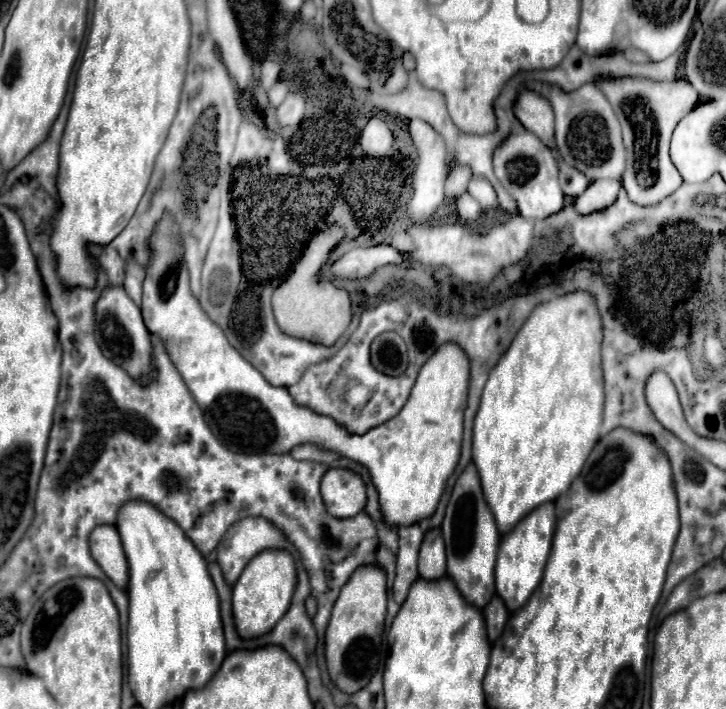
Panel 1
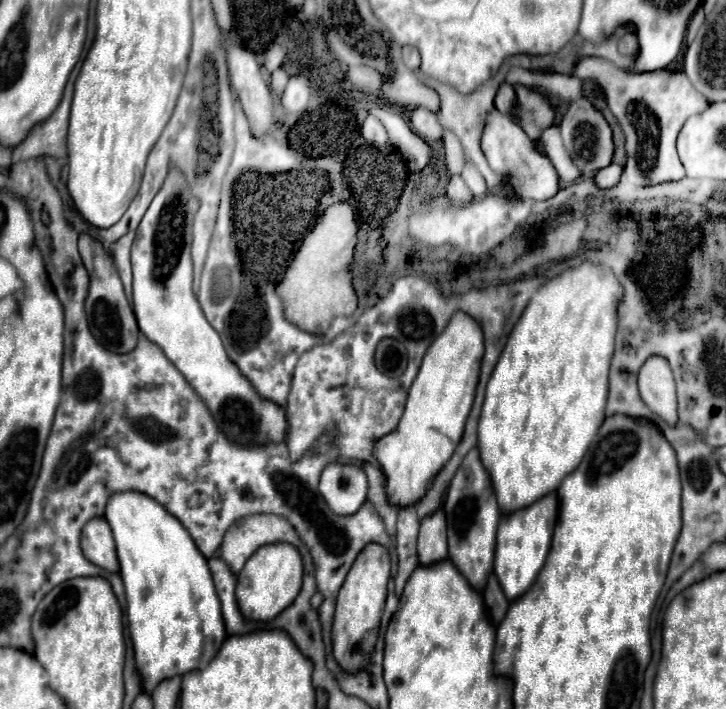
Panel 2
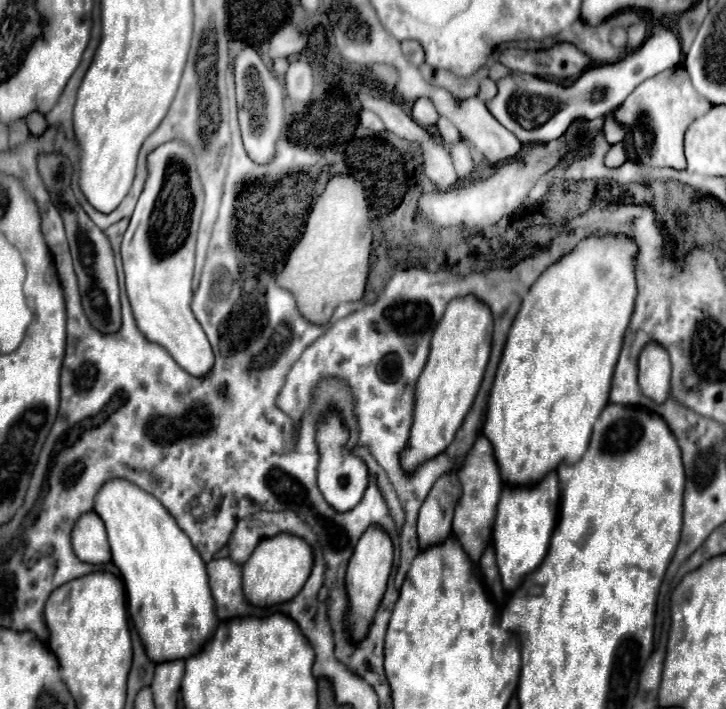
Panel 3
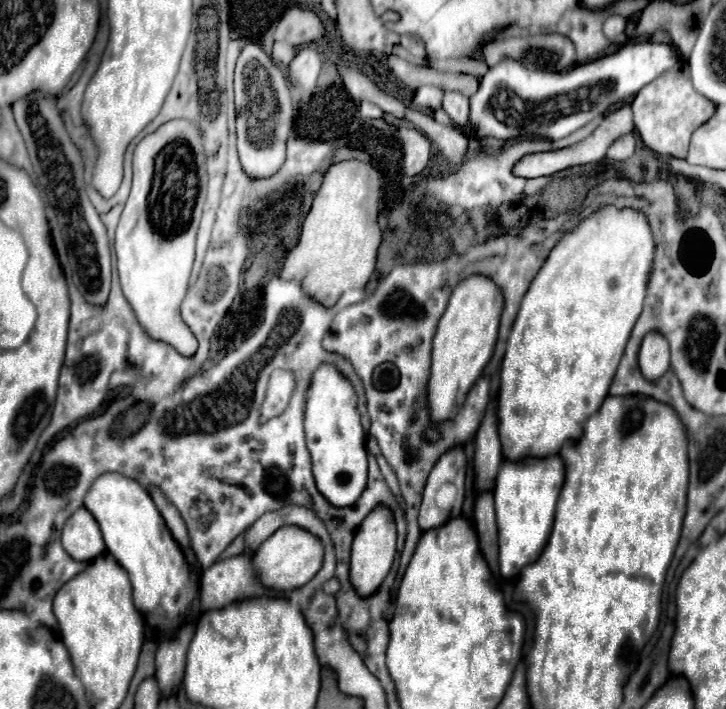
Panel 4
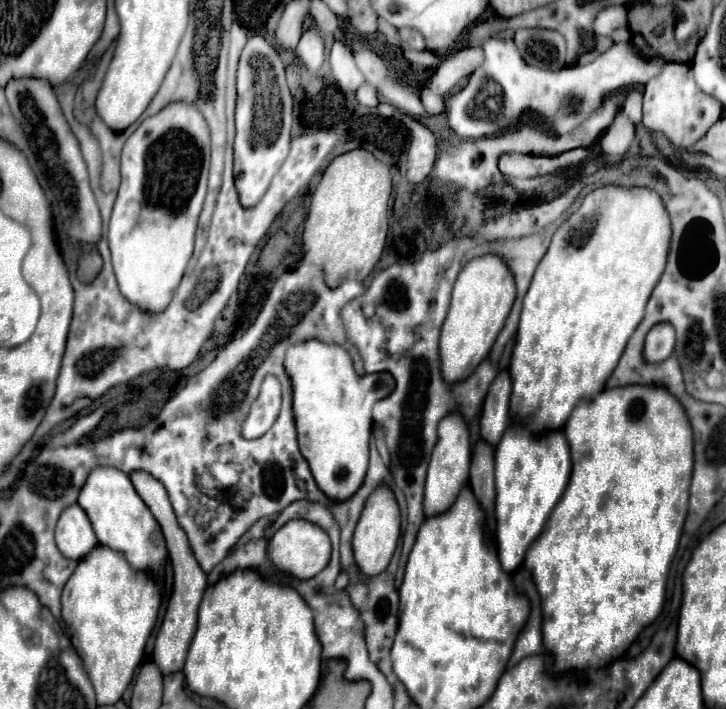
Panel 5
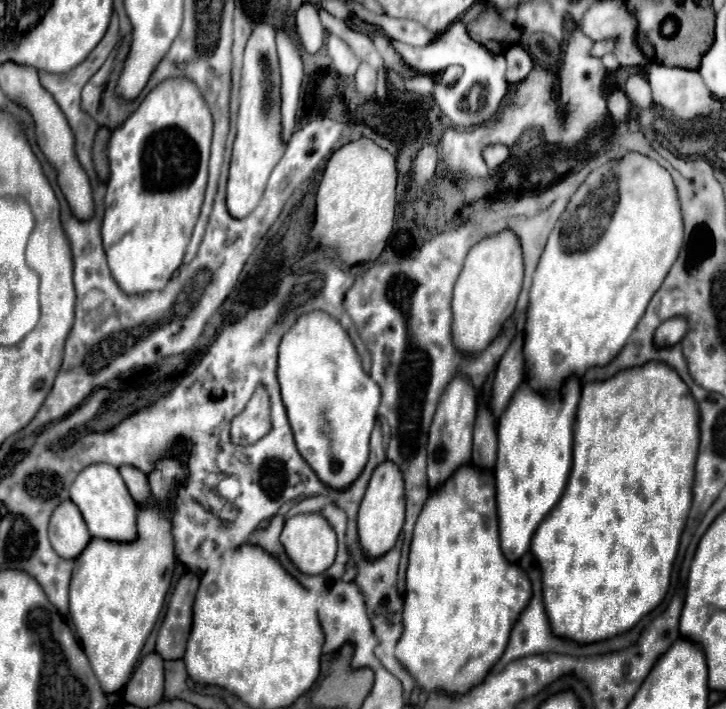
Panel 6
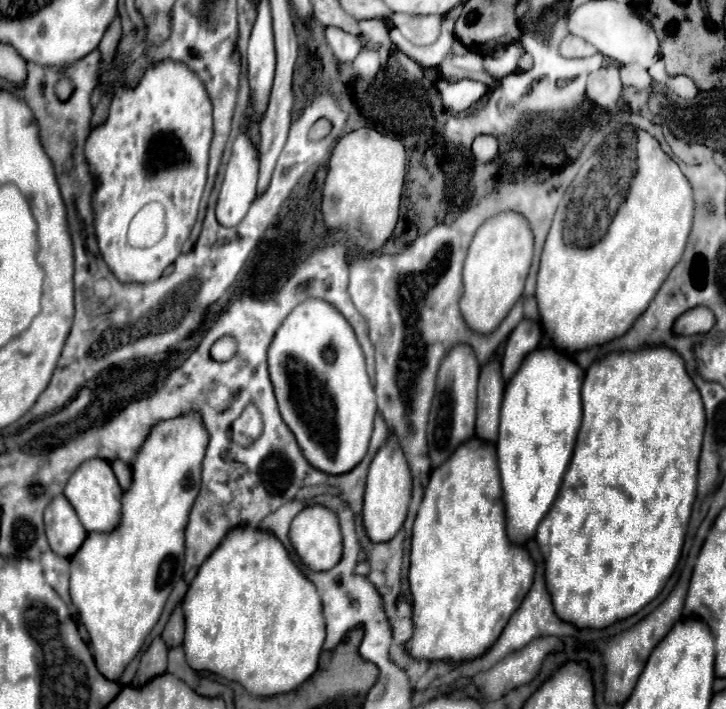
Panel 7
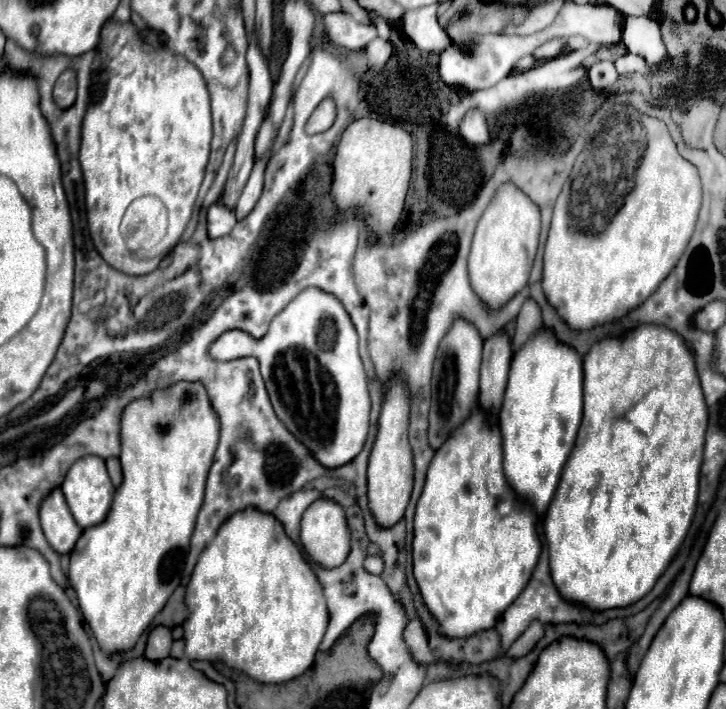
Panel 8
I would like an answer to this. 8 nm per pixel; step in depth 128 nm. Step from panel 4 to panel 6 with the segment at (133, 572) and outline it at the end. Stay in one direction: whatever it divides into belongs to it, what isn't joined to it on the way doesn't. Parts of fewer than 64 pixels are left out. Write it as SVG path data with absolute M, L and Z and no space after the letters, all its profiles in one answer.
M100 462L86 466L70 486L70 500L78 506L88 532L94 538L132 542L136 540L136 500L132 500L124 480L118 474L118 468L110 464Z

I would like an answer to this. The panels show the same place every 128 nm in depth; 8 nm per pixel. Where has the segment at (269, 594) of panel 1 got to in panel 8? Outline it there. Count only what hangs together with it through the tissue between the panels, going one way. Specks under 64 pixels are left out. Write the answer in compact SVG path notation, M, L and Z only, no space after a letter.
M328 498L316 500L316 504L312 504L302 516L300 542L304 550L312 556L312 560L322 564L324 568L340 566L348 558L348 550L350 550L350 530L348 530L344 508Z

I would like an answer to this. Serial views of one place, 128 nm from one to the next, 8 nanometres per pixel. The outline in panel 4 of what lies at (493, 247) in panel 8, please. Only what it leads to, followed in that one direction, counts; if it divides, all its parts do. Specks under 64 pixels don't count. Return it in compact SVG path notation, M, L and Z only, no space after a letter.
M472 274L452 290L444 316L432 342L432 368L428 382L428 404L432 420L450 420L464 404L470 388L482 376L496 346L500 316L504 308L502 290L484 274Z

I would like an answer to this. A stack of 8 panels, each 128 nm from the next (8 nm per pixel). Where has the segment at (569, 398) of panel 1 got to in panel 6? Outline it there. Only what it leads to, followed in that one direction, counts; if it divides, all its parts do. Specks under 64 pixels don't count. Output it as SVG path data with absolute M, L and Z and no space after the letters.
M628 152L620 160L610 160L604 166L592 170L586 176L586 180L578 186L578 190L572 194L566 210L554 224L554 228L548 236L546 248L540 256L538 268L534 272L534 280L532 280L532 288L530 288L528 318L526 318L526 326L524 326L524 330L528 332L528 336L526 336L526 368L524 370L530 376L532 384L536 384L536 388L544 388L544 392L548 392L548 396L552 396L552 400L556 400L556 388L560 388L560 384L568 376L582 376L590 366L608 364L610 358L616 352L620 352L620 348L624 346L624 340L628 340L628 336L632 334L632 330L636 328L640 318L644 316L650 298L662 286L666 274L670 272L672 264L676 262L676 258L680 254L682 240L684 240L684 220L682 220L682 210L680 210L680 196L678 196L678 190L676 190L676 184L672 180L670 172L666 168L662 168L656 160L642 156L640 152Z

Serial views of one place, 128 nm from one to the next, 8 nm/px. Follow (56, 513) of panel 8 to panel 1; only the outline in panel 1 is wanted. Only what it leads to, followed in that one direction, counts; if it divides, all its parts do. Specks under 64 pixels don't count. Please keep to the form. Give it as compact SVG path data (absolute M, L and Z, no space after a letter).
M102 524L90 532L90 554L104 574L122 590L128 586L128 564L114 526Z

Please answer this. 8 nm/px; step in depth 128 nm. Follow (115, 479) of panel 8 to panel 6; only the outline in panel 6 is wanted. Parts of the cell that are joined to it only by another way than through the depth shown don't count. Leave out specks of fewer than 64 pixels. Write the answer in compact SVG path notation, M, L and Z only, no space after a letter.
M120 466L120 476L130 492L130 496L136 502L152 502L150 500L150 488L148 488L148 478L144 472L132 468L132 466Z

